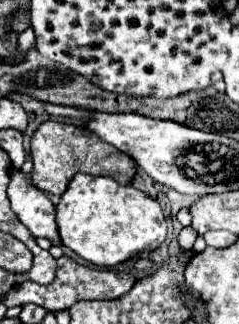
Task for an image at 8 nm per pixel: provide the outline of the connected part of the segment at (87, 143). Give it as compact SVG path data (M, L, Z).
M43 122L31 138L31 160L33 160L33 180L35 186L43 192L61 196L67 190L71 178L79 172L91 176L109 176L119 184L131 184L135 176L135 160L119 152L111 144L99 140L89 130L75 124L61 122Z

